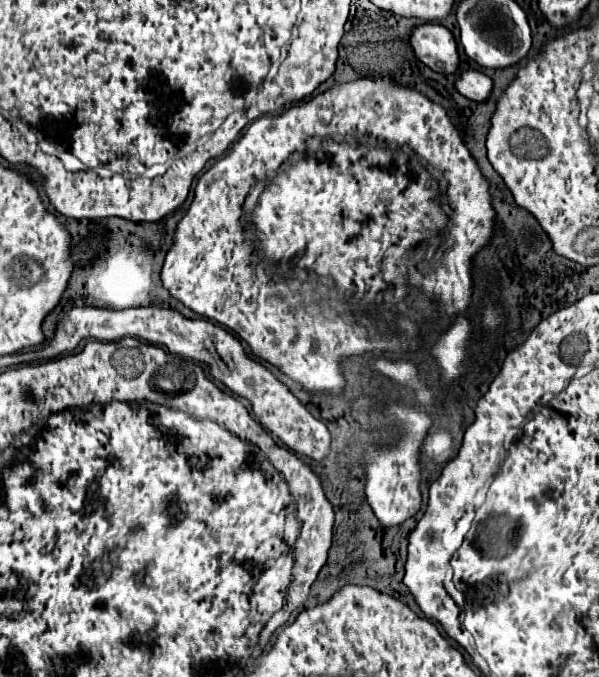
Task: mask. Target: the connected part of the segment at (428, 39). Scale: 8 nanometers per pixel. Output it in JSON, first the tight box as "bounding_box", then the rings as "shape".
{"bounding_box":[410,25,460,75],"shape":[[[420,25],[412,31],[410,39],[416,57],[432,71],[442,75],[456,73],[460,65],[458,45],[452,33],[442,25]]]}

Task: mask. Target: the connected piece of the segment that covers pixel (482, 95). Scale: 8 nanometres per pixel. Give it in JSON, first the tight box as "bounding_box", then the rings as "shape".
{"bounding_box":[456,71,492,103],"shape":[[[464,71],[460,75],[460,79],[456,81],[456,89],[464,97],[482,103],[492,93],[492,79],[488,75],[484,75],[484,73],[480,73],[480,71]]]}

